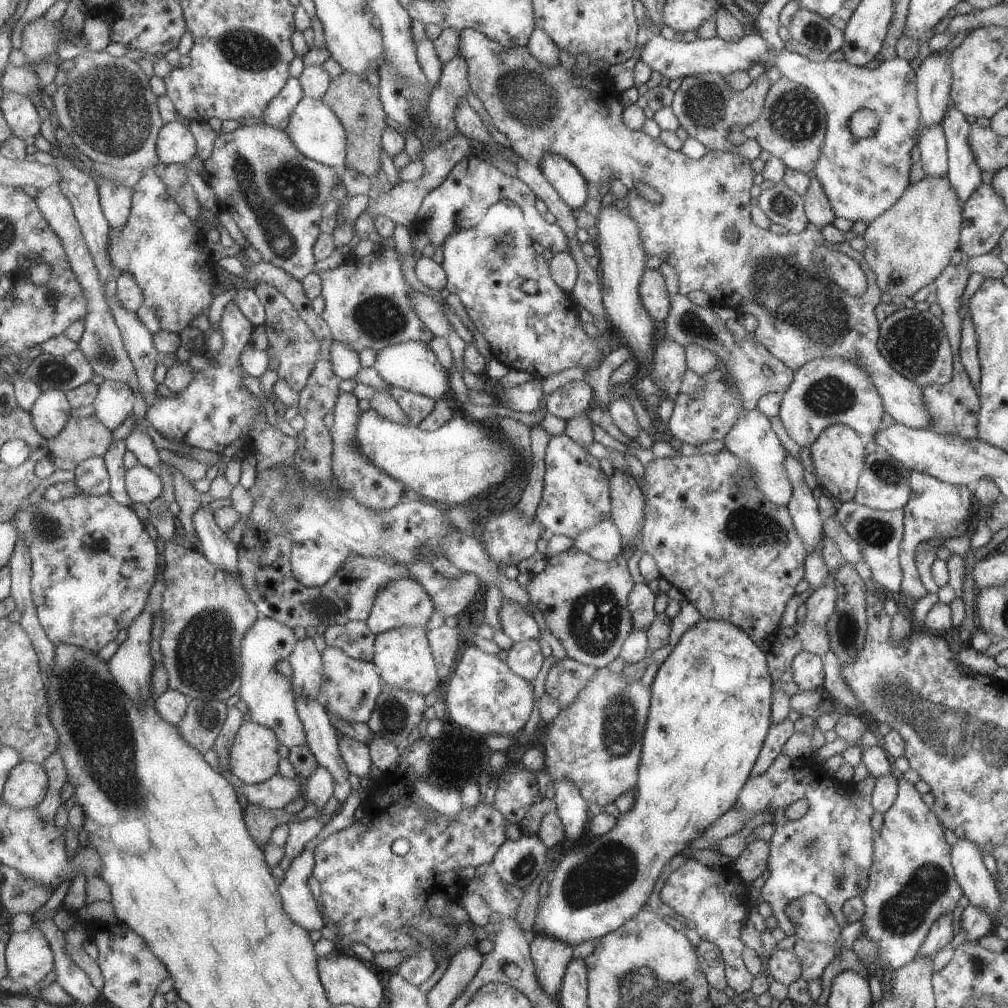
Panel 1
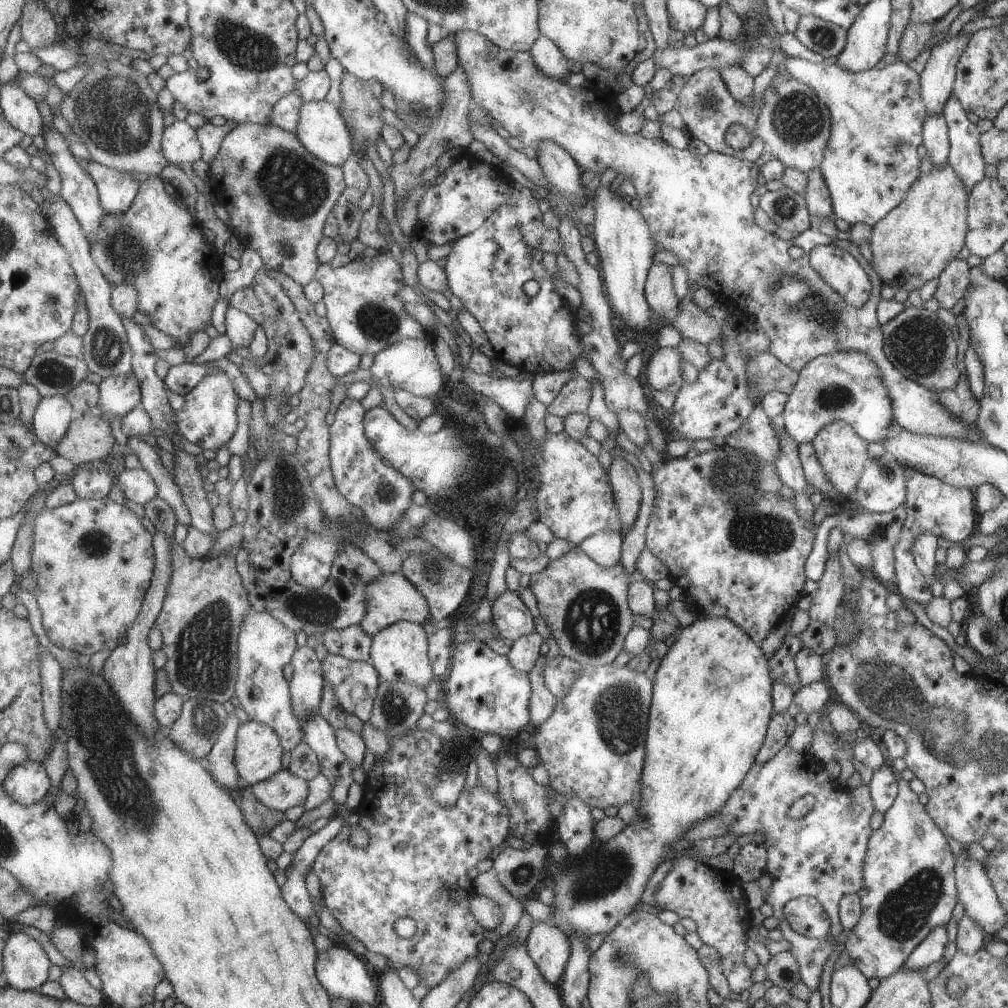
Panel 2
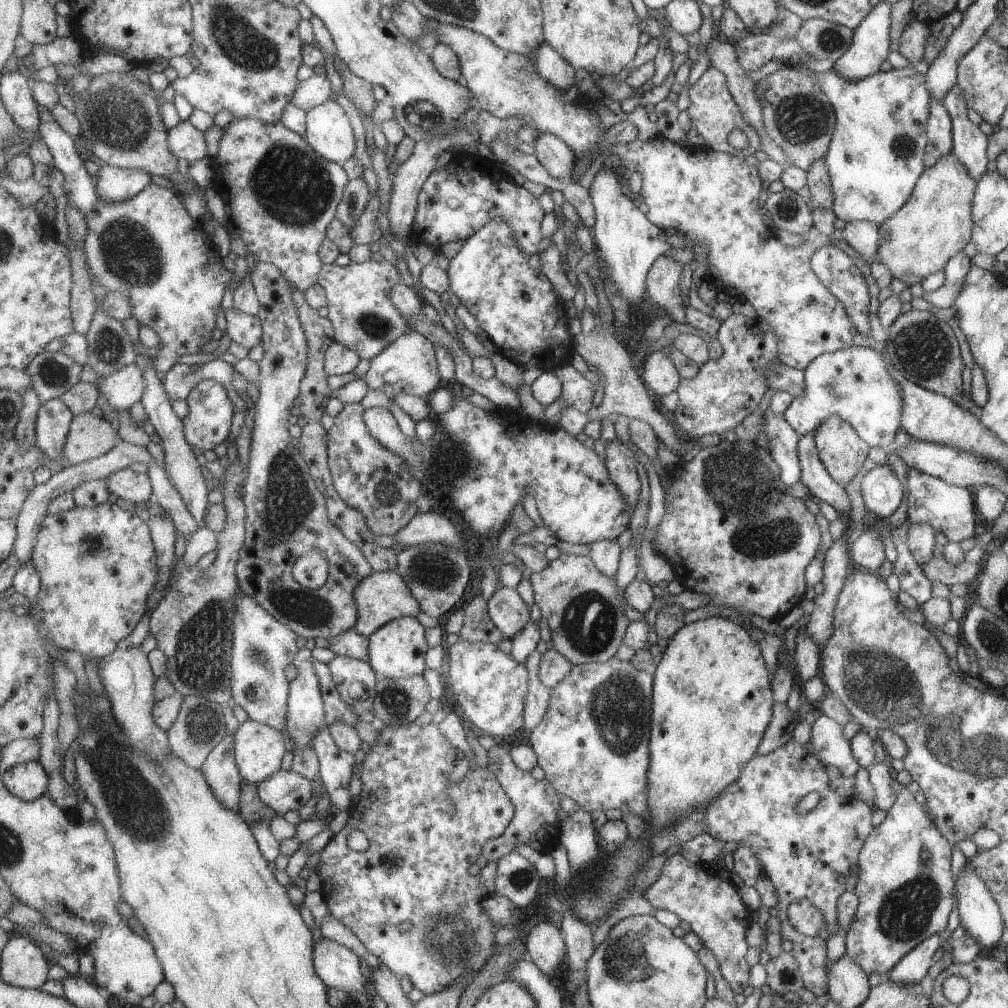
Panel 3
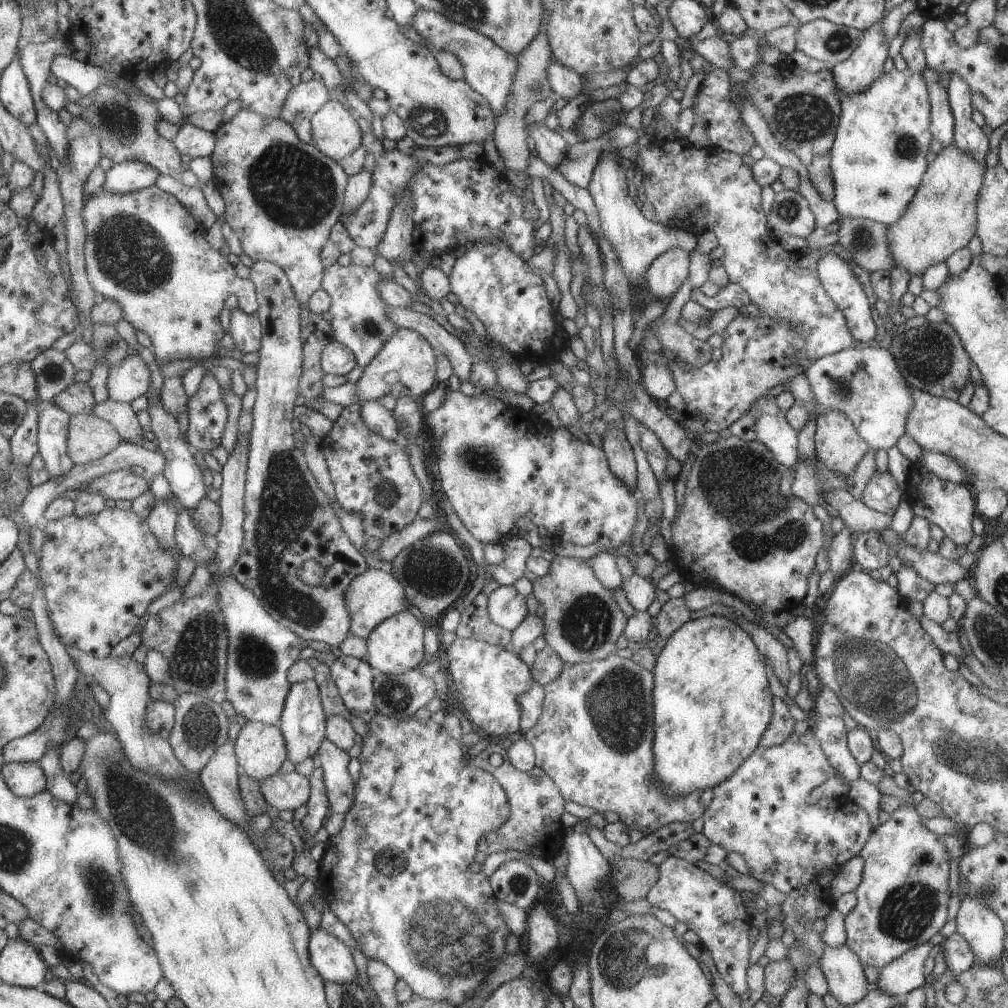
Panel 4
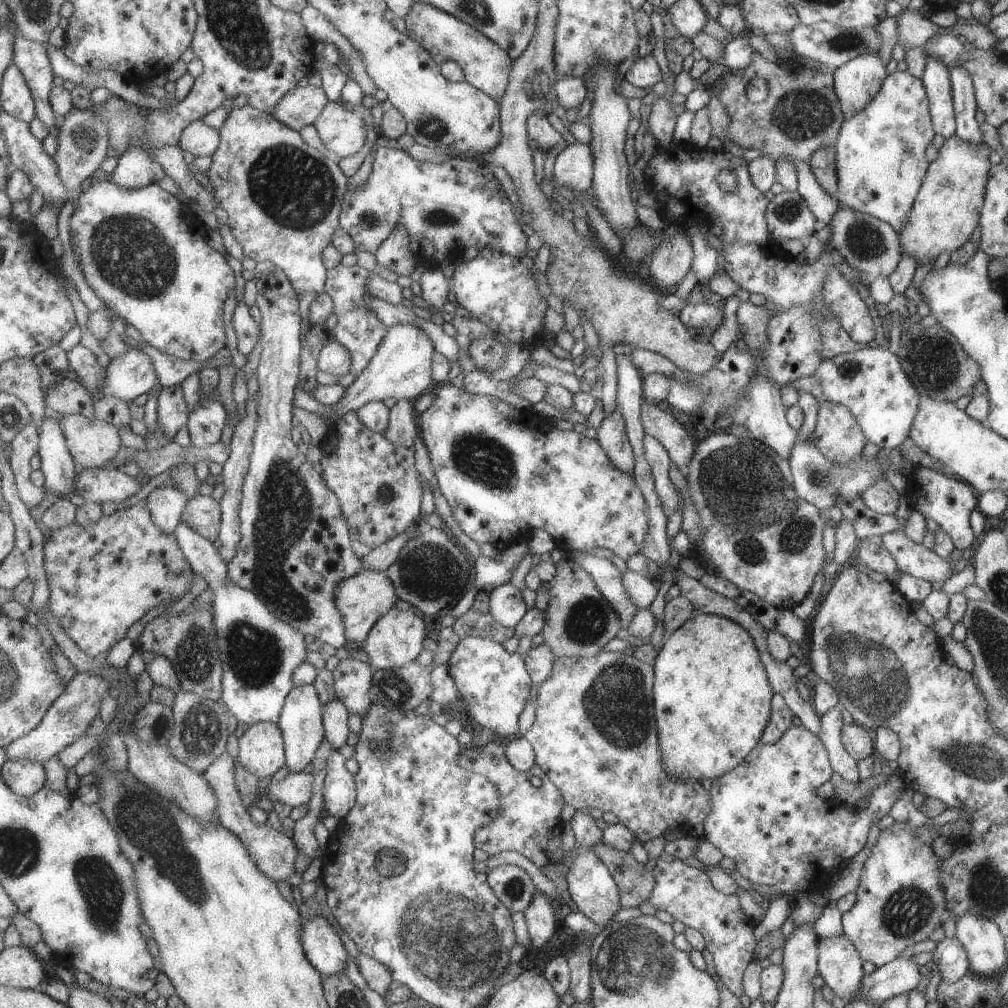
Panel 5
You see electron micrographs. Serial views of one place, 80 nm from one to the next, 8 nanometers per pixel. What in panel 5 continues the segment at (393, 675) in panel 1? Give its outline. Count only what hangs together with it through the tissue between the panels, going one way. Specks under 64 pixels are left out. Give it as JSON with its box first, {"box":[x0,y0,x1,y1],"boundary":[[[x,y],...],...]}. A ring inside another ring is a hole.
{"box":[360,605,423,669],"boundary":[[[395,605],[372,626],[368,640],[360,648],[368,654],[372,669],[397,669],[413,661],[421,650],[423,620],[416,610],[398,610]]]}

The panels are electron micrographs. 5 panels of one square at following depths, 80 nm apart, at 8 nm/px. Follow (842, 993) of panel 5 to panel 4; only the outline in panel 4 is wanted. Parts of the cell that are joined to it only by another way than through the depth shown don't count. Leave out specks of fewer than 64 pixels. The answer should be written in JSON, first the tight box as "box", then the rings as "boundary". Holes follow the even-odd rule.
{"box":[818,943,869,1007],"boundary":[[[846,943],[833,948],[824,944],[818,967],[825,977],[828,992],[844,1007],[859,1001],[869,990],[862,966]]]}

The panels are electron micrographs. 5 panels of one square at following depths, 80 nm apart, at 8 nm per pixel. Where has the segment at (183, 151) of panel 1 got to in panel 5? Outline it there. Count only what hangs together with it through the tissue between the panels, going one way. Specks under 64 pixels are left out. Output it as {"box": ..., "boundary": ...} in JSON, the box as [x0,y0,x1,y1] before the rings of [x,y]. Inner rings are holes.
{"box":[179,121,222,158],"boundary":[[[195,121],[184,128],[179,145],[196,158],[214,155],[221,143],[222,136],[219,129],[205,124],[205,121]]]}

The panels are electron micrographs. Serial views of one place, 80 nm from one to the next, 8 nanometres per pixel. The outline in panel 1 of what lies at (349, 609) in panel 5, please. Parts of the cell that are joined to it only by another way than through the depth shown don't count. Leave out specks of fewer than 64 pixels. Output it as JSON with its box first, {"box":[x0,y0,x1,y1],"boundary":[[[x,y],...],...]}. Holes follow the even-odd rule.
{"box":[366,577,433,635],"boundary":[[[411,577],[389,581],[375,594],[370,617],[366,620],[369,630],[374,635],[396,629],[398,626],[423,627],[429,620],[433,610],[432,599],[424,588]]]}

